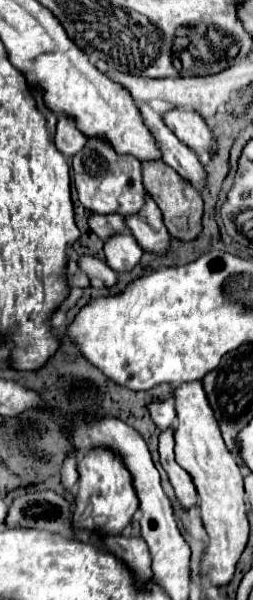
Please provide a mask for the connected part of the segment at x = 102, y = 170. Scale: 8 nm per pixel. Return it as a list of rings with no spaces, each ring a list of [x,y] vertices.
[[[88,139],[86,147],[76,153],[72,167],[80,203],[88,211],[98,215],[120,213],[128,217],[136,215],[144,207],[146,189],[142,185],[142,163],[136,157],[118,155],[108,143],[100,143],[100,139]]]

